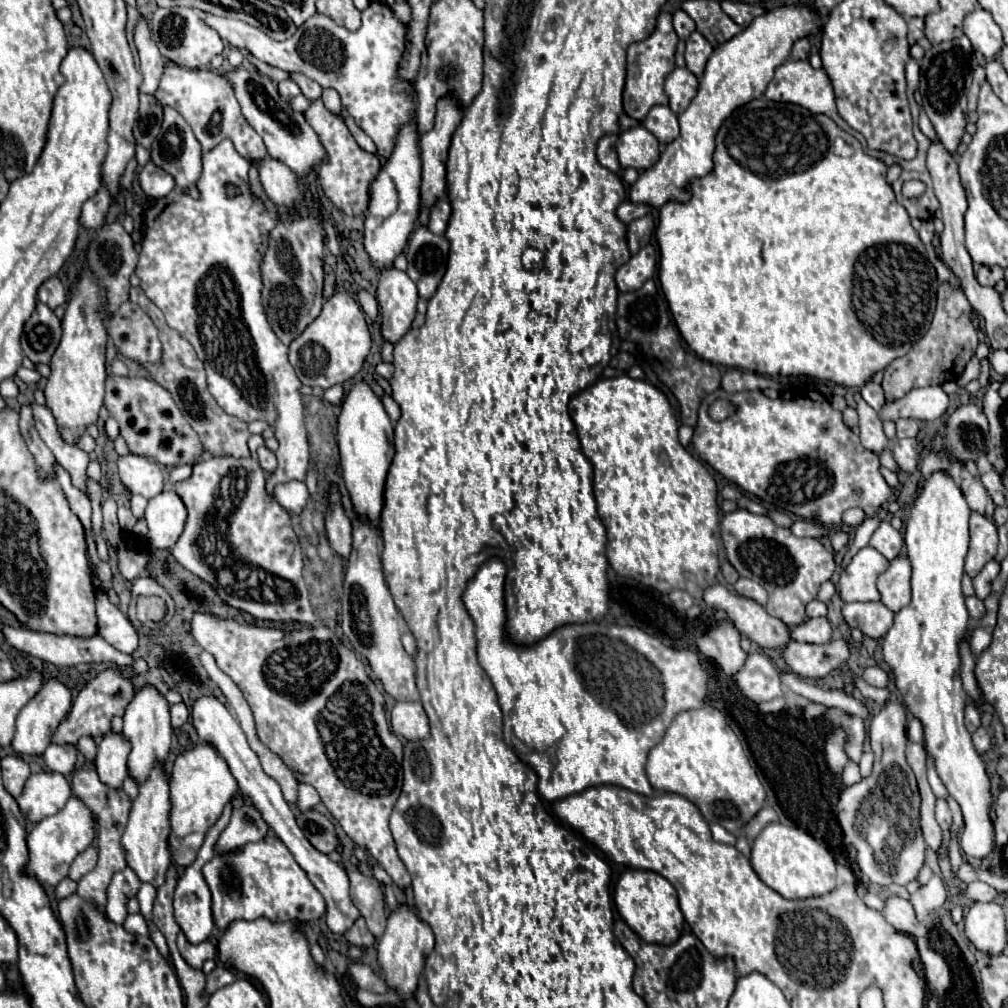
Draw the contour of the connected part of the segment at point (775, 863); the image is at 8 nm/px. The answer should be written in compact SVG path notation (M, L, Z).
M779 822L769 824L753 840L749 860L757 876L787 900L825 896L835 888L835 858L801 828L789 828Z

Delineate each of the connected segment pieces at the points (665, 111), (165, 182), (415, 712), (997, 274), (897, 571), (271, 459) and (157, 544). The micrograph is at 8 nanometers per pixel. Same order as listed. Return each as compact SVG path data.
M655 106L643 120L643 126L663 144L673 142L679 136L677 116L667 106Z
M147 162L139 170L139 186L151 198L163 198L175 188L173 176L169 176L167 172L161 172L161 168L157 168L153 162Z
M397 702L391 710L391 728L405 740L423 740L429 736L429 722L419 702Z
M981 266L977 272L977 282L981 286L995 286L999 280L1003 278L1003 268L989 268L989 266Z
M897 556L889 562L889 568L879 574L877 588L881 592L881 602L893 612L899 612L911 602L911 562L907 556Z
M259 446L257 448L257 456L259 456L259 462L261 462L261 468L265 472L271 472L275 466L277 466L277 460L275 460L275 454L267 448L267 446Z
M163 490L161 494L149 498L145 520L149 526L147 542L151 548L169 550L177 542L185 526L185 506L173 490Z

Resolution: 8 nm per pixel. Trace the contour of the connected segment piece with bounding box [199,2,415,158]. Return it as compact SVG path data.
M371 2L361 14L363 24L357 32L349 32L347 28L335 26L327 16L315 14L293 34L293 38L277 42L243 20L199 12L201 20L209 28L217 30L227 44L251 52L255 58L275 68L301 72L319 82L323 88L335 88L357 126L375 142L377 154L389 158L399 126L409 122L415 114L413 86L403 84L397 78L397 64L405 48L405 24L393 18L389 6L377 2Z

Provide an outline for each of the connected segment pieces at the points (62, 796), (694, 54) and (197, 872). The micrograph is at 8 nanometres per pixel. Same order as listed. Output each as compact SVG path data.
M37 772L31 774L17 804L23 816L31 822L39 822L45 816L59 812L71 796L67 776L59 772Z
M693 32L689 38L687 38L687 48L685 48L685 60L687 60L687 68L697 76L701 78L703 70L705 70L705 62L709 60L713 48L711 44L707 42L707 38L701 34L701 32Z
M231 804L225 806L225 810L223 810L223 814L219 816L219 820L209 828L209 832L207 832L207 836L205 836L205 842L203 842L203 846L201 846L199 852L197 852L195 862L185 868L185 872L183 872L183 876L179 878L177 888L175 888L175 896L173 896L175 920L177 920L177 924L181 926L181 930L185 932L185 936L187 936L187 940L189 940L191 944L199 944L201 940L207 940L207 938L213 934L213 928L215 928L215 926L213 926L213 918L211 918L211 892L209 892L209 886L205 884L205 878L201 876L201 866L203 866L207 860L211 860L211 856L213 856L213 852L215 852L215 842L217 842L221 830L229 824L229 818L231 818Z

